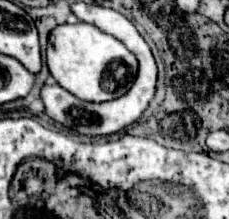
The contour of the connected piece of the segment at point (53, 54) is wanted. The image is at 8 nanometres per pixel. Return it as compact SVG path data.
M84 22L60 24L54 32L50 32L46 66L62 88L86 102L106 102L124 96L138 72L136 56L120 40Z

